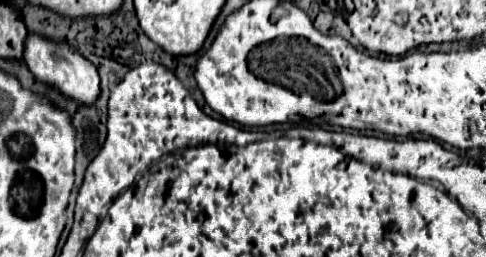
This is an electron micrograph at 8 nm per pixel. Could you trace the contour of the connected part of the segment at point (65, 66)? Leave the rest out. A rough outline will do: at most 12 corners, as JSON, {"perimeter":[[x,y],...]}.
{"perimeter":[[38,34],[24,62],[38,82],[90,106],[98,72],[74,48]]}

